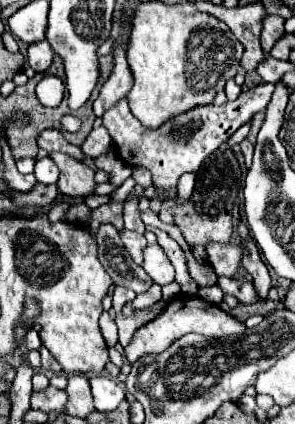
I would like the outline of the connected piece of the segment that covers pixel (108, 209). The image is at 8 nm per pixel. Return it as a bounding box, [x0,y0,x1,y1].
[91,204,123,230]

